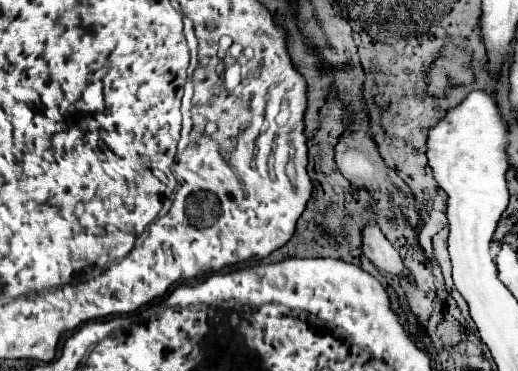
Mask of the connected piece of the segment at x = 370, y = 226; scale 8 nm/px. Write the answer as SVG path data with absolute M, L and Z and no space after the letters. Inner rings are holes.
M371 220L361 230L363 238L363 254L381 270L389 274L403 274L409 278L409 272L405 270L399 252L391 246L391 242L385 238L381 228Z

